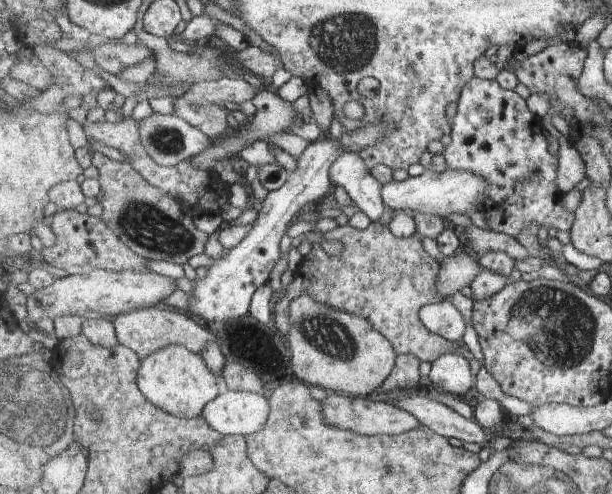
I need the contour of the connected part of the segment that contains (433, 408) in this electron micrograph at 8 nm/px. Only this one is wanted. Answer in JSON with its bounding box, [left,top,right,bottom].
[386,389,490,448]

